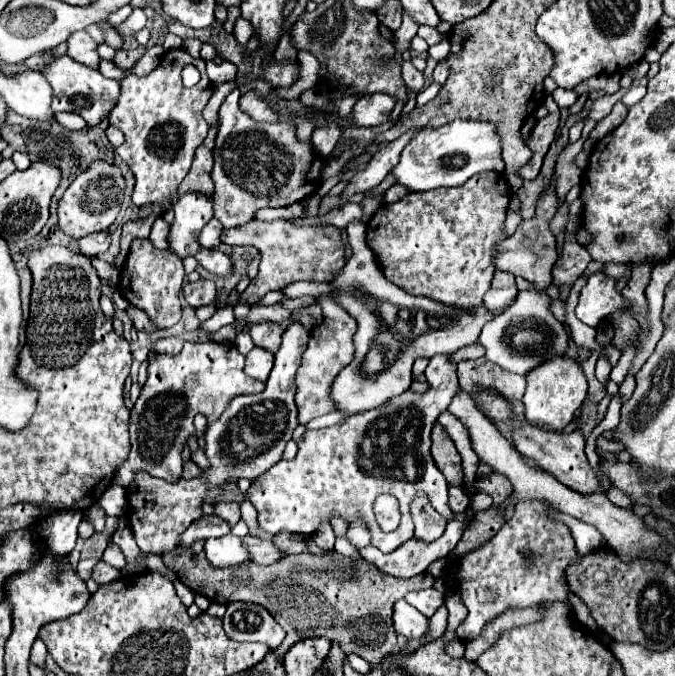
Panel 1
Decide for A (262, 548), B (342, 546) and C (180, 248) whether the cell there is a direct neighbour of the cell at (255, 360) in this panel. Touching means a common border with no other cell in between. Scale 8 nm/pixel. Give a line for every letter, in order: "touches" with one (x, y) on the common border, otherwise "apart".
A: apart
B: apart
C: apart

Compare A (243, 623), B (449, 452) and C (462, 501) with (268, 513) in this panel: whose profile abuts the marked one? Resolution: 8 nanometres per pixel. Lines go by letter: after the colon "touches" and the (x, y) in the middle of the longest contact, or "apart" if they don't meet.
A: apart
B: touches (432, 455)
C: touches (447, 500)

